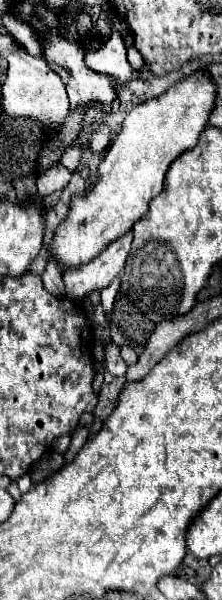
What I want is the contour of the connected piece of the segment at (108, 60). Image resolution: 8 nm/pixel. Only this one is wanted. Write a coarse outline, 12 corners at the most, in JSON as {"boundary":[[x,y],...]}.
{"boundary":[[117,31],[85,63],[117,81],[141,77],[129,67]]}

